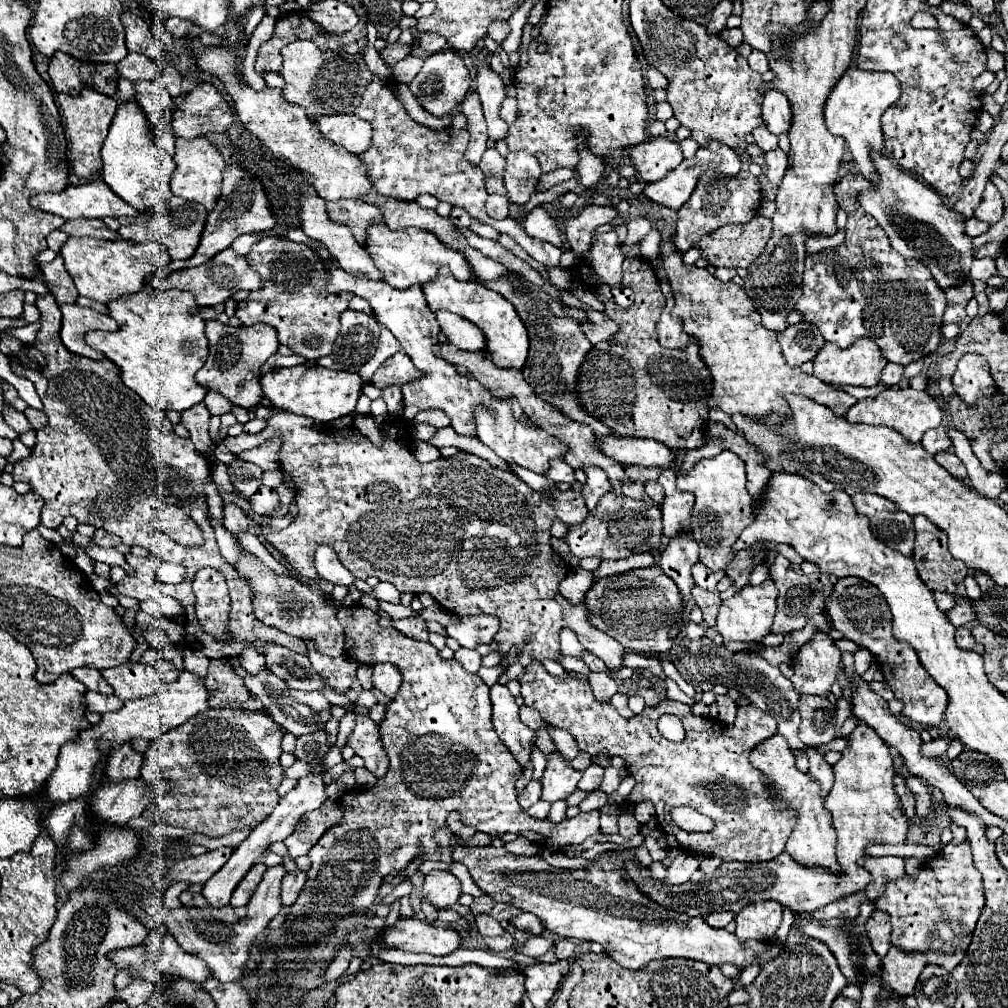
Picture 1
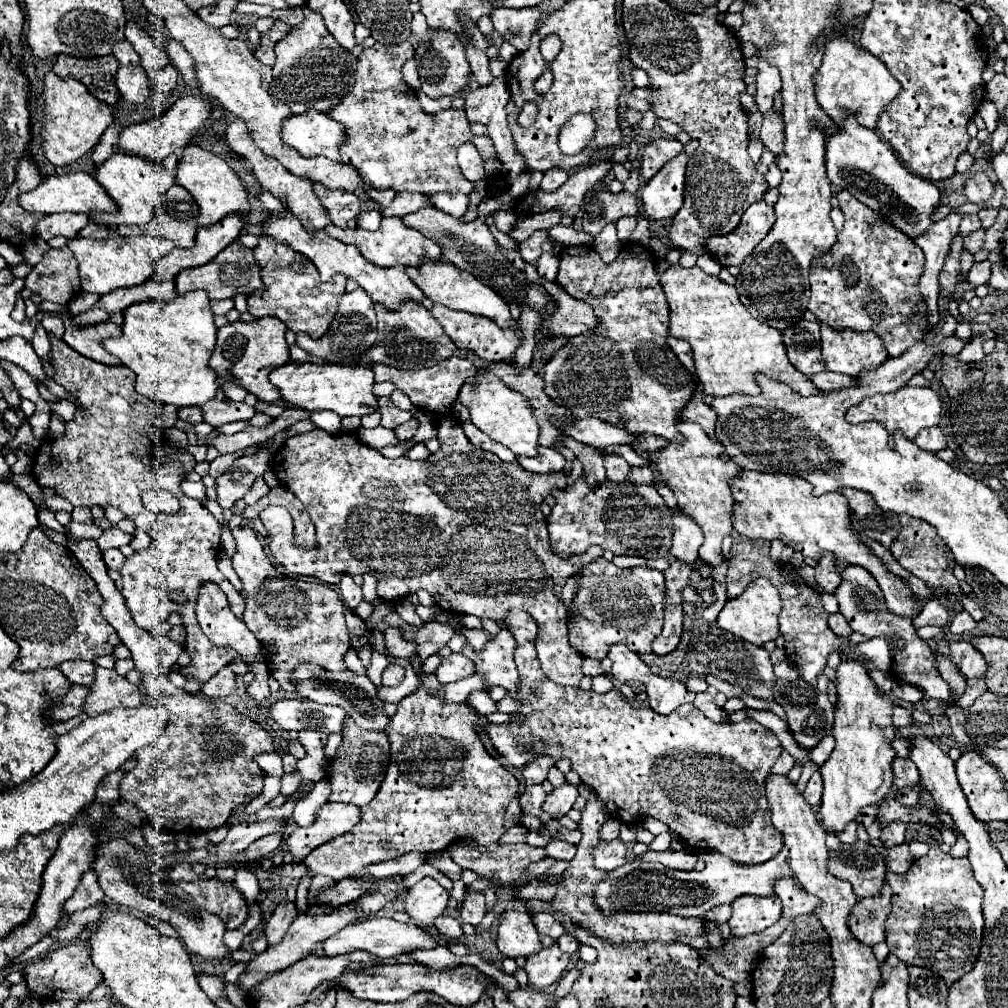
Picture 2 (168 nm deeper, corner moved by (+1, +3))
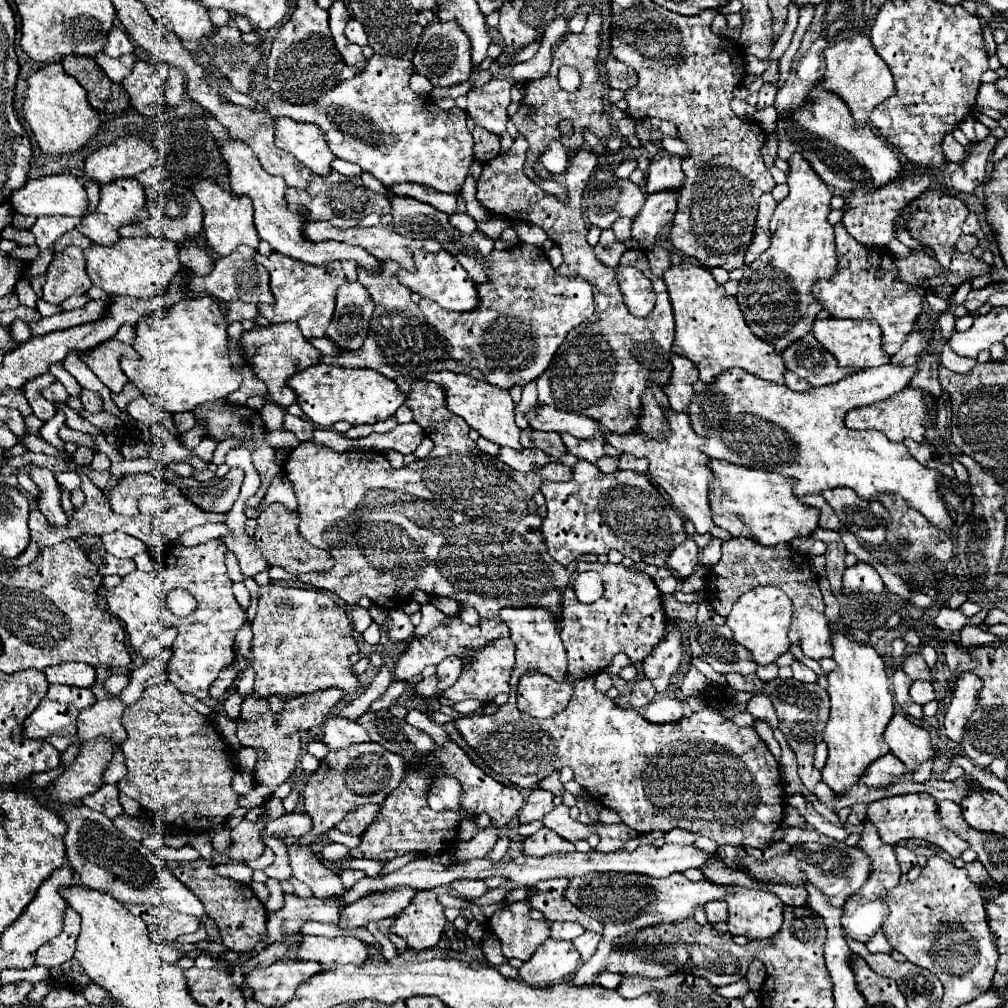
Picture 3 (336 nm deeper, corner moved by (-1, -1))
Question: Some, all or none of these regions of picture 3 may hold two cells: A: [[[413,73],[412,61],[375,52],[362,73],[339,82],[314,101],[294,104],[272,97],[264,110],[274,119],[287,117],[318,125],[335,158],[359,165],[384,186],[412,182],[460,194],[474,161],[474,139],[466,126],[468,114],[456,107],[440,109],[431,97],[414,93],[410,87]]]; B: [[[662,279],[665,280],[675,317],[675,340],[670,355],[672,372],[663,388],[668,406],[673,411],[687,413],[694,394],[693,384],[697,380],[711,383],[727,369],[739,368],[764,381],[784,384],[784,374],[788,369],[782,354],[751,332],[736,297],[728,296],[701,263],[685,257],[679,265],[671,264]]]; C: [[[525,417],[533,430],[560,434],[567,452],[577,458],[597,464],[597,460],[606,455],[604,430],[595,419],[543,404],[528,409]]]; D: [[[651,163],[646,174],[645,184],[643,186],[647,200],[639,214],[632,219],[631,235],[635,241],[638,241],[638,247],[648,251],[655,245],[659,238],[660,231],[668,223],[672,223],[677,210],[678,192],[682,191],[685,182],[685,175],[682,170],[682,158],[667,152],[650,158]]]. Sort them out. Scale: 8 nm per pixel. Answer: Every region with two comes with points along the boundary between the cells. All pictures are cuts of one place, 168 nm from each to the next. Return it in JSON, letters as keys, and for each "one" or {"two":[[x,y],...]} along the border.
{"A":"one","B":{"two":[[672,354],[685,356],[697,369],[700,379]]},"C":{"two":[[560,434],[567,432],[579,438],[590,438],[597,433],[602,434]]},"D":{"two":[[677,192],[659,191],[647,194]]}}

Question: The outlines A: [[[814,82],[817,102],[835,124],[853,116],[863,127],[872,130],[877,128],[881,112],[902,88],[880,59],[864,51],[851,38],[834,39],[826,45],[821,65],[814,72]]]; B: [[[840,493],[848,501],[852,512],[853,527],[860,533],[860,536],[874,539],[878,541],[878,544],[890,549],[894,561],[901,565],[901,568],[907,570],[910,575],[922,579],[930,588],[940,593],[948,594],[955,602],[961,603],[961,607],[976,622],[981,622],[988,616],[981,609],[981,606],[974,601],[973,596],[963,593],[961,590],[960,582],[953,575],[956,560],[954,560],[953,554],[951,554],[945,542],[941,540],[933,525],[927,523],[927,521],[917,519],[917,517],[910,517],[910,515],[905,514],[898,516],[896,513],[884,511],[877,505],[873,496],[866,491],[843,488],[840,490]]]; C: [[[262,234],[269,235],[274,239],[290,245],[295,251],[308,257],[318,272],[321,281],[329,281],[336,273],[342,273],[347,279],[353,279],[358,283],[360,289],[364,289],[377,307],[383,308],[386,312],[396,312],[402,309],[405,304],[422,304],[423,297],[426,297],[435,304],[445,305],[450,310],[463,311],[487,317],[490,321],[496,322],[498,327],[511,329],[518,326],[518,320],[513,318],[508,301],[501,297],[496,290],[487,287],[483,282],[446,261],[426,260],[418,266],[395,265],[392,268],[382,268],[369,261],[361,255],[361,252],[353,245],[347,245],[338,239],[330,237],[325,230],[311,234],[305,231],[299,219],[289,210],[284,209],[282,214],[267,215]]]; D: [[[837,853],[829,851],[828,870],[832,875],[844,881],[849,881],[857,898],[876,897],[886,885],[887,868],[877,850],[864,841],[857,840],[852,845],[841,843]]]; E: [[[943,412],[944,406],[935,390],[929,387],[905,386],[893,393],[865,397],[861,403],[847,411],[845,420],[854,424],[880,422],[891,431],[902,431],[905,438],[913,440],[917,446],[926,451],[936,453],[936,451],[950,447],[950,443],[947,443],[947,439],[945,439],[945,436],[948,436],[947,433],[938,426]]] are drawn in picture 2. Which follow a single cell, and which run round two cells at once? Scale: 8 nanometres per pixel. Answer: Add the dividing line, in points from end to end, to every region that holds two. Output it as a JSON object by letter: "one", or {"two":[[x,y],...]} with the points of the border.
{"A":"one","B":{"two":[[899,516],[898,520],[901,528],[890,548]]},"C":{"two":[[407,269],[407,275],[425,294]]},"D":"one","E":{"two":[[937,426],[925,427],[911,439]]}}

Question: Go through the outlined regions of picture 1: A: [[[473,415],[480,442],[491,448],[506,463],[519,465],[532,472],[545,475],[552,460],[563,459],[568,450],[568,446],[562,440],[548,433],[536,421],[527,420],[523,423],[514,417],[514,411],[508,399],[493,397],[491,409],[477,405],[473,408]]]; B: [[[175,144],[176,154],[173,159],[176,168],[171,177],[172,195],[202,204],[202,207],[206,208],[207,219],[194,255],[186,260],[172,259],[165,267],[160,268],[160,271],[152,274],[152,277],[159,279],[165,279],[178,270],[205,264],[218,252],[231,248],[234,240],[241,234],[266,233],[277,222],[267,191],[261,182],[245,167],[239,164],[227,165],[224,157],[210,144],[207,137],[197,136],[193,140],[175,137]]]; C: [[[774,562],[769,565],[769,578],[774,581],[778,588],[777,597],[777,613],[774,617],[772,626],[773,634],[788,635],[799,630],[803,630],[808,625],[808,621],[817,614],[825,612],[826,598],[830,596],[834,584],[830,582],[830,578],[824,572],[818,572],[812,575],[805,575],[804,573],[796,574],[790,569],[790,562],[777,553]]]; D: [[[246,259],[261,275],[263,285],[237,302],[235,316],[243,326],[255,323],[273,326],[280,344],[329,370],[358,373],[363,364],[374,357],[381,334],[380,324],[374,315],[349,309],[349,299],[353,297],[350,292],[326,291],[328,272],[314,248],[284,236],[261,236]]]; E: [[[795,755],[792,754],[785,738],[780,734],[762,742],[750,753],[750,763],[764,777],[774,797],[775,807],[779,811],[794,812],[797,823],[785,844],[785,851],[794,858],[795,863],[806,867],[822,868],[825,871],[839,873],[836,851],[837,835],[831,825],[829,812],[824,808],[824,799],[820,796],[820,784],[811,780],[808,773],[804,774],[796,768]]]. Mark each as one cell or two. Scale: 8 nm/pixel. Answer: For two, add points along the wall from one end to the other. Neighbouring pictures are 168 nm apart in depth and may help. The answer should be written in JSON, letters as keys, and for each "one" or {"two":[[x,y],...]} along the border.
{"A":"one","B":{"two":[[227,165],[222,171],[221,193],[213,208],[207,213]]},"C":"one","D":{"two":[[348,309],[343,310],[339,314],[340,324],[331,350],[317,361]]},"E":"one"}

